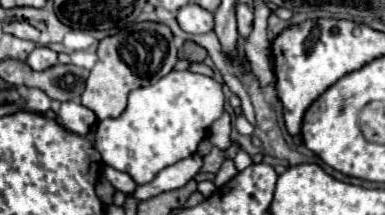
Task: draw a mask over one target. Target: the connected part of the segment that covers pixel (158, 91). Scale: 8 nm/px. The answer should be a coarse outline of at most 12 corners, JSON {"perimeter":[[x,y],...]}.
{"perimeter":[[171,71],[95,127],[137,185],[195,153],[223,85]]}

